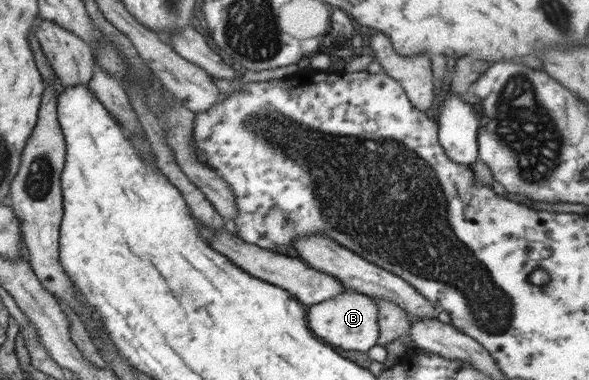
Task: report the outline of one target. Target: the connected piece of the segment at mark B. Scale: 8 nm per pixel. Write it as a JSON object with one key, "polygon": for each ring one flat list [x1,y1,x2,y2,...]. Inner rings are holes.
{"polygon":[[347,291,343,295,308,305,306,308,309,308,306,311,309,328,331,345,339,346,343,350,360,350,367,353,377,344,379,311,371,297,356,291]]}

